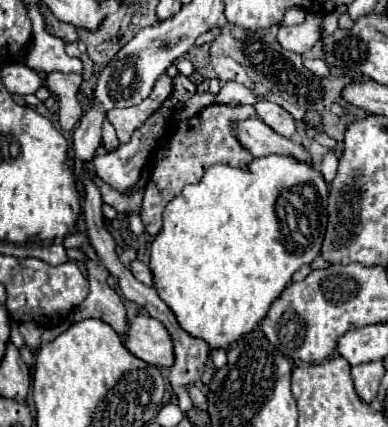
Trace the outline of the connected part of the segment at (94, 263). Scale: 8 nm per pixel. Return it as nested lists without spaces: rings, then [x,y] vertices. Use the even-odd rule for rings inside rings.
[[[73,232],[63,240],[65,248],[83,248],[83,252],[89,256],[89,260],[85,262],[87,272],[91,274],[91,290],[89,296],[73,310],[71,318],[75,322],[85,320],[85,318],[99,318],[105,320],[107,324],[111,324],[119,334],[127,332],[127,312],[123,306],[121,296],[117,294],[115,288],[111,288],[105,280],[109,276],[109,270],[99,262],[95,250],[91,250],[91,246],[87,244],[85,234]]]

